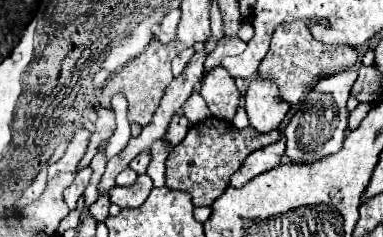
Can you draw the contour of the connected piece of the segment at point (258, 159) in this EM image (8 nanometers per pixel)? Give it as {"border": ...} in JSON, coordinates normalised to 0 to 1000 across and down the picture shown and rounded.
{"border":[[[739,582],[718,608],[702,608],[681,633],[666,633],[655,658],[640,667],[640,684],[629,692],[629,709],[603,743],[603,785],[624,793],[624,785],[640,785],[650,759],[661,759],[666,743],[718,709],[734,692],[734,658],[739,658]]]}

